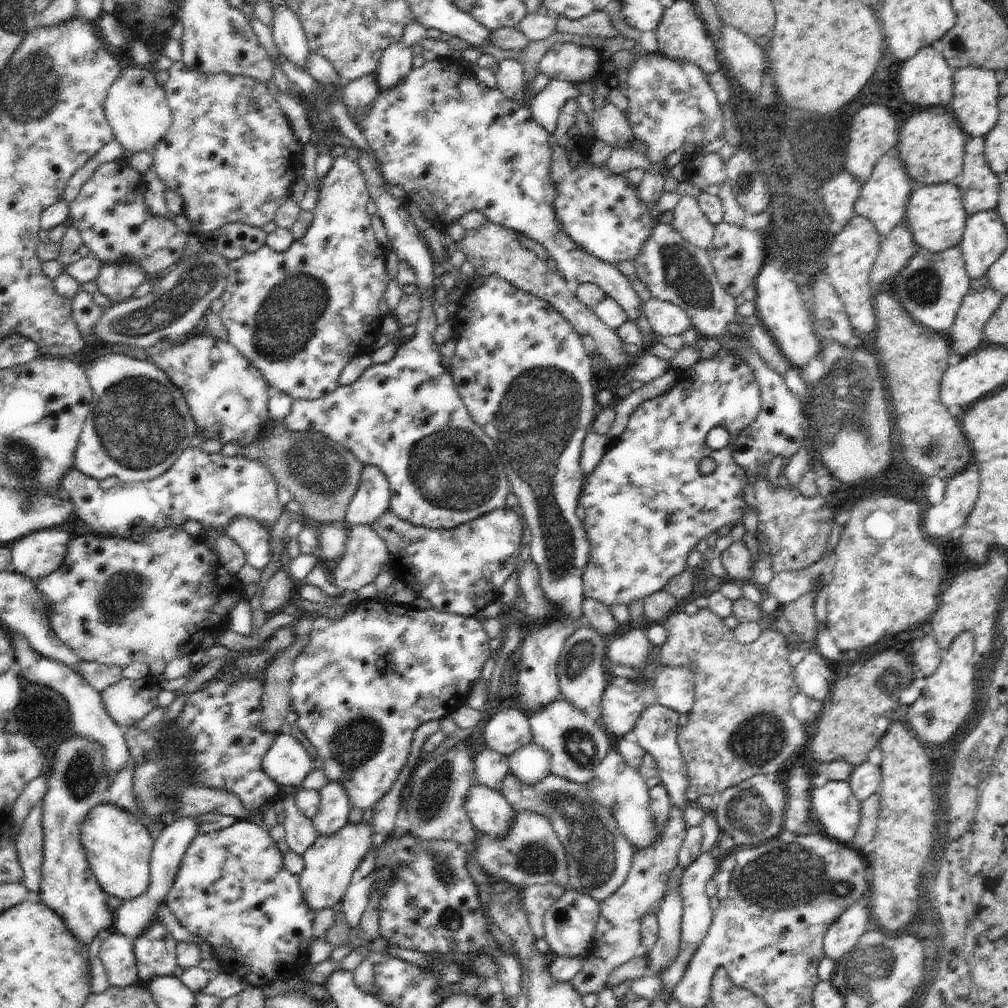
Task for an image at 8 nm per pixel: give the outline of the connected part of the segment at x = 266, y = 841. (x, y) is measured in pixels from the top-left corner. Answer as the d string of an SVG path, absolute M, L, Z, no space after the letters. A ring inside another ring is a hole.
M237 820L219 832L199 834L185 850L175 882L165 898L165 904L177 918L179 926L209 942L215 948L215 958L223 958L223 968L237 964L239 970L231 972L231 976L239 976L245 986L255 988L271 986L279 974L285 974L289 968L299 968L301 962L307 960L307 950L311 946L311 922L315 918L303 902L299 876L291 874L283 866L283 854L275 844L277 842L269 838L269 830L247 820Z

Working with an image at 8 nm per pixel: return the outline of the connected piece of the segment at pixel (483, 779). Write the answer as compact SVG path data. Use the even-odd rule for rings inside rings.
M483 748L473 756L473 782L485 784L493 790L501 790L503 778L509 774L509 756L503 756L491 748Z

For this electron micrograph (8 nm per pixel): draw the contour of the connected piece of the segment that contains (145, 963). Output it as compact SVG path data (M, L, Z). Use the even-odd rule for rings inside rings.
M157 916L147 932L135 940L135 948L141 970L139 982L143 986L153 978L169 978L177 966L177 942L171 938L171 934L165 930Z

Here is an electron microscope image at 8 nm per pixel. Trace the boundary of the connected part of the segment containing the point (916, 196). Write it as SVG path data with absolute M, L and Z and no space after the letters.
M953 182L921 186L907 200L905 222L913 232L913 240L915 240L917 250L923 250L923 252L939 254L949 248L955 248L963 236L967 218L969 218L969 214L963 208L961 192L959 192L957 184L953 184Z

